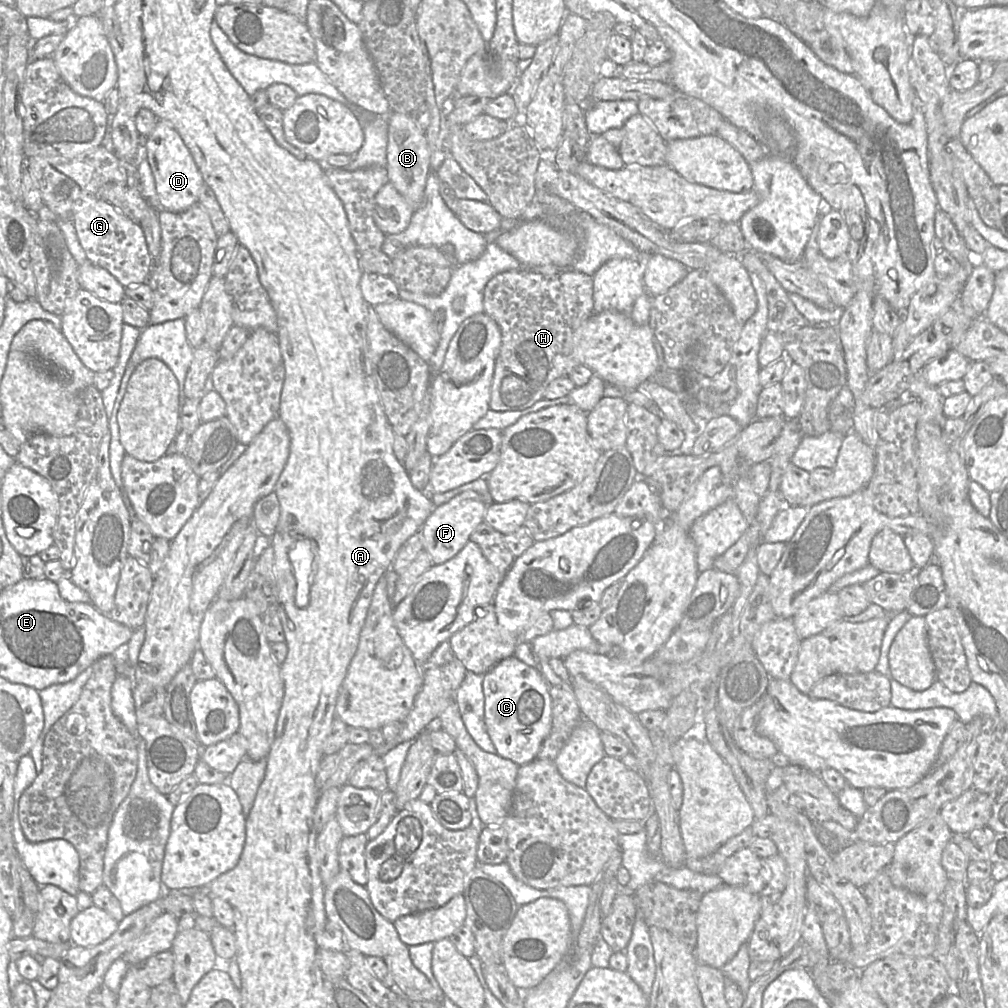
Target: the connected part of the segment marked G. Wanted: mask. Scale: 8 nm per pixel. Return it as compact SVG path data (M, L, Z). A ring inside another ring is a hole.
M85 194L74 202L71 221L80 245L92 264L107 270L125 288L147 282L154 260L149 254L145 234L139 223L92 194Z

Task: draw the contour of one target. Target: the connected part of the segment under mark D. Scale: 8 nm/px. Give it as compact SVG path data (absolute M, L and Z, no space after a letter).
M158 120L153 131L145 136L145 139L146 158L155 180L158 208L177 213L198 204L199 191L204 180L177 130L170 123Z

